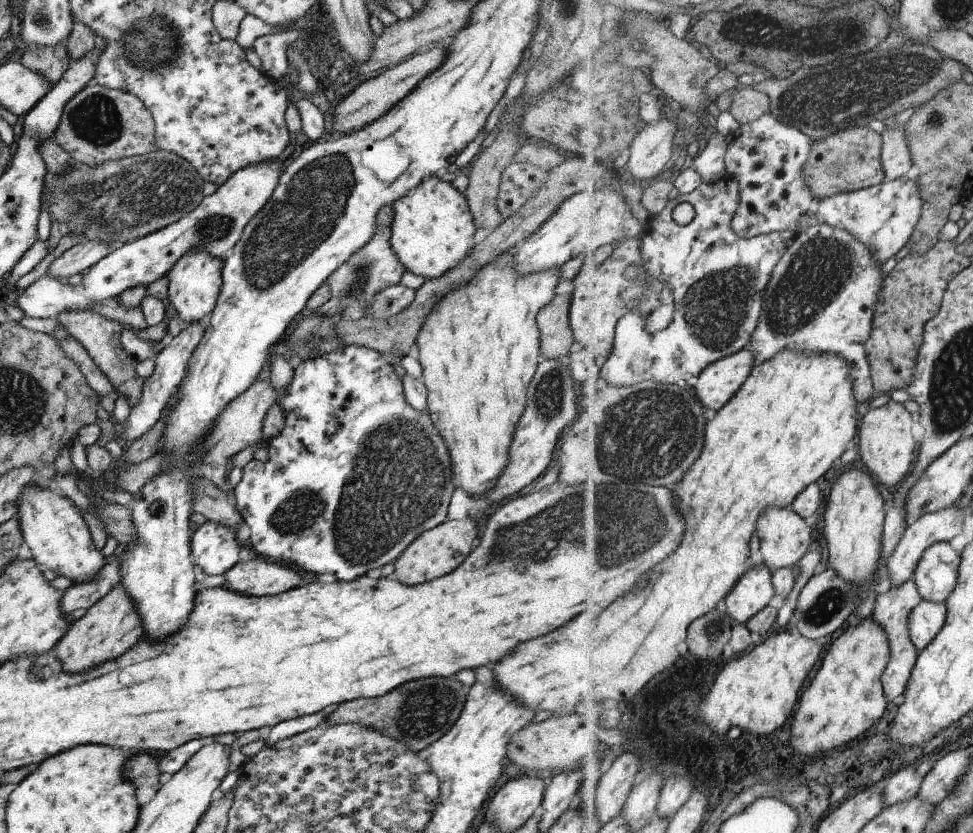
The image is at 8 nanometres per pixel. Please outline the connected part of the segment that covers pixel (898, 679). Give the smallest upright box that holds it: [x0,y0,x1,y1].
[873,578,924,701]

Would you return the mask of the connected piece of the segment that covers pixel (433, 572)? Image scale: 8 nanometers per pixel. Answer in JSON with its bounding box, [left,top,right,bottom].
[389,517,477,584]

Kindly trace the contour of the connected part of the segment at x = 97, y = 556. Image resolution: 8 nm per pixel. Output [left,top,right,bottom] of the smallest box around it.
[15,482,104,584]

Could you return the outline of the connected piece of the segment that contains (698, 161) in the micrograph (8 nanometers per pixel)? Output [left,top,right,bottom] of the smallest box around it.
[693,132,729,183]

